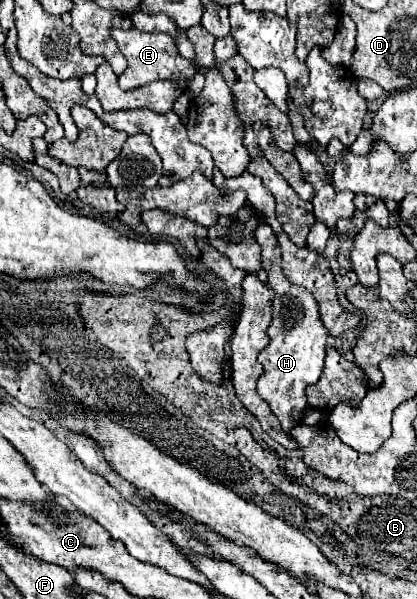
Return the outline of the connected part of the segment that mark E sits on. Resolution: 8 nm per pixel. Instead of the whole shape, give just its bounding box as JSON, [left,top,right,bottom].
[112,28,196,90]

